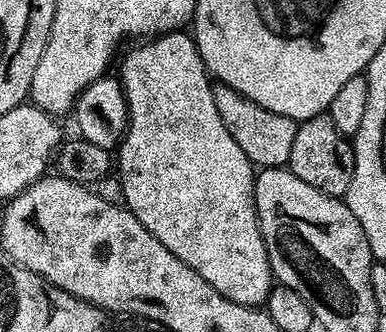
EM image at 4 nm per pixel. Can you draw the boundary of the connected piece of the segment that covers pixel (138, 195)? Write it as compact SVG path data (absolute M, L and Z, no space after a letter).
M166 31L155 37L158 38L148 42L147 45L136 46L122 61L120 82L126 92L129 121L121 144L116 149L116 173L123 183L125 208L134 213L136 219L140 219L140 223L144 223L146 230L152 235L156 235L156 239L160 239L160 243L164 243L164 247L168 247L168 251L172 251L172 255L176 255L176 259L180 259L185 265L191 265L209 285L216 287L216 291L220 291L220 295L240 303L243 307L265 306L269 302L271 289L275 288L276 278L270 265L272 253L271 250L266 250L269 249L268 242L262 237L258 208L254 204L255 166L251 165L248 155L244 155L244 151L240 151L236 139L232 139L232 135L228 135L228 127L224 127L224 119L220 119L220 111L216 111L212 78L206 71L206 64L203 63L202 57L198 53L198 44L194 41L193 36L186 31Z

